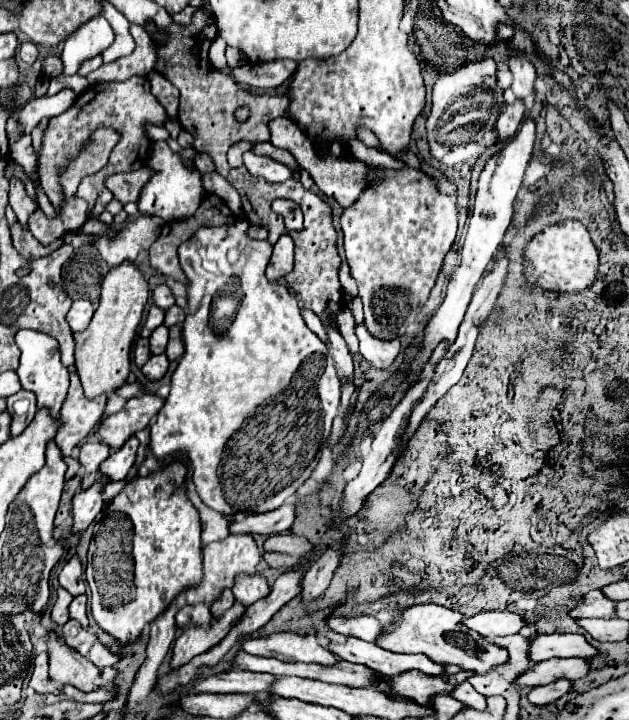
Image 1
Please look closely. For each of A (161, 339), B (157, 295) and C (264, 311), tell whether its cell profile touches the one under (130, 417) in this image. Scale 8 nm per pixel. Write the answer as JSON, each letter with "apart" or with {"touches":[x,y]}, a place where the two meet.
{"A":"apart","B":"apart","C":{"touches":[157,413]}}

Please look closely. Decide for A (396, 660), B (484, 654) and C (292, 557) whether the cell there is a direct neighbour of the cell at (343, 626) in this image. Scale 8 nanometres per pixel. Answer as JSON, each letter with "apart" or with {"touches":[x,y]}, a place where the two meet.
{"A":{"touches":[361,638]},"B":{"touches":[378,634]},"C":"apart"}

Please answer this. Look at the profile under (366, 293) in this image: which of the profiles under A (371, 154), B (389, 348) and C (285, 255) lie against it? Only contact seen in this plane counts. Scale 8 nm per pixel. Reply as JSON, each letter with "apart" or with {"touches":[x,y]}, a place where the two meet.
{"A":{"touches":[394,169]},"B":{"touches":[376,336]},"C":"apart"}

